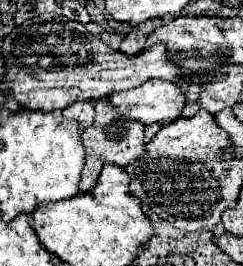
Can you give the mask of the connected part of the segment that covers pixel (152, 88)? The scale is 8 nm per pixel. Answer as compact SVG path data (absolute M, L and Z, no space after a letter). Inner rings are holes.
M151 80L135 90L111 94L111 104L137 122L165 126L181 118L185 94L175 82Z

